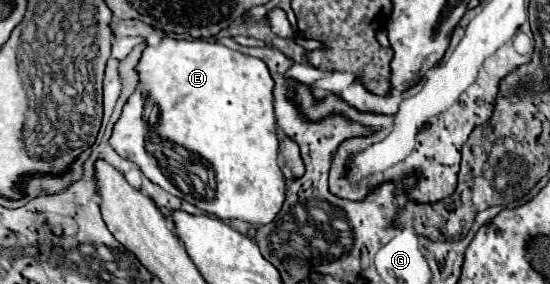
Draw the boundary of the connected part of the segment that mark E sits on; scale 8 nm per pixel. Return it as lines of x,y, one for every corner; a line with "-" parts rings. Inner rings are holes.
165,36
163,42
159,46
151,46
147,44
137,66
135,66
135,72
139,76
139,82
137,82
137,88
133,90
133,94
129,96
129,100
125,102
123,106
123,114
121,118
115,122
113,126
113,134
109,138
109,144
115,148
115,152
125,158
125,160
131,160
139,166
139,170
155,184
159,184
163,190
167,190
169,194
181,198
181,200
187,200
189,204
197,206
199,210
203,212
209,212
211,216
217,216
221,220
227,220
227,218
239,218
239,220
245,220
249,224
255,224
255,226
265,226
265,224
271,224
277,214
281,212
283,208
283,202
285,202
285,178
277,166
277,154
279,154
279,140
275,136
275,112
273,112
273,78
269,74
269,68
265,66
263,60
259,58
253,58
253,56
245,56
241,52
235,52
235,50
229,50
227,46
219,44
219,42
211,42
211,40
201,40
201,38
175,38
175,36
-
147,96
153,96
153,100
157,102
159,106
159,120
155,126
147,126
141,118
143,114
143,102
-
195,158
199,160
205,160
207,166
211,168
213,172
213,178
215,178
215,184
207,184
207,178
203,180
195,168

